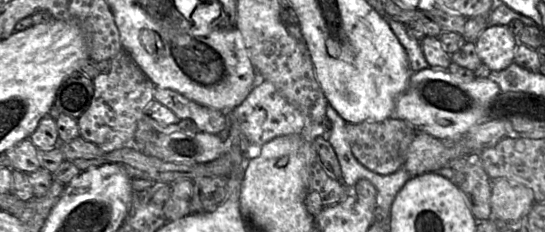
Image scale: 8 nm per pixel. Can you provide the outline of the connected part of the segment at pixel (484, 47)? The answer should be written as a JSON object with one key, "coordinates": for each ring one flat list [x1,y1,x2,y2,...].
{"coordinates":[[505,25,486,27,474,42,476,52,491,71,500,71,514,62,518,38]]}

